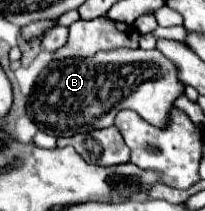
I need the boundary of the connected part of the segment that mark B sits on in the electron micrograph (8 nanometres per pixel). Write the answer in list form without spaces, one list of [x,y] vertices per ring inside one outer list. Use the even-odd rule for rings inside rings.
[[[118,48],[98,52],[86,60],[52,60],[40,72],[32,88],[26,112],[42,132],[52,136],[74,136],[88,130],[108,128],[114,124],[114,116],[124,108],[138,112],[154,126],[164,126],[176,96],[182,92],[184,86],[176,78],[176,68],[162,52],[156,48]]]

